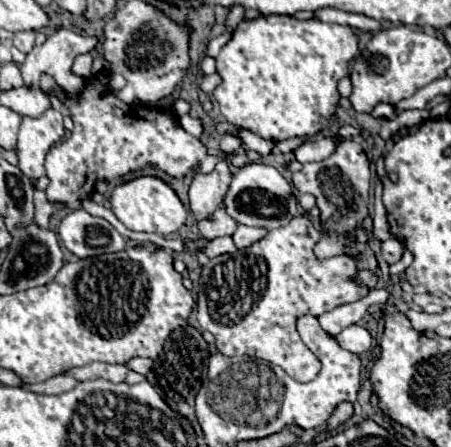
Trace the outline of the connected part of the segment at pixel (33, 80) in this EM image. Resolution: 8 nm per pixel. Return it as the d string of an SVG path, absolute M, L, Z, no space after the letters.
M60 28L51 33L47 37L47 41L39 47L33 47L33 51L27 55L27 59L23 61L21 65L21 75L23 75L23 81L27 87L31 89L39 89L39 77L41 73L49 73L61 87L65 87L69 93L79 93L85 86L85 79L77 77L71 73L71 65L73 65L73 59L77 55L83 55L83 53L91 53L95 47L97 47L99 39L97 37L81 37L77 33L69 30Z

